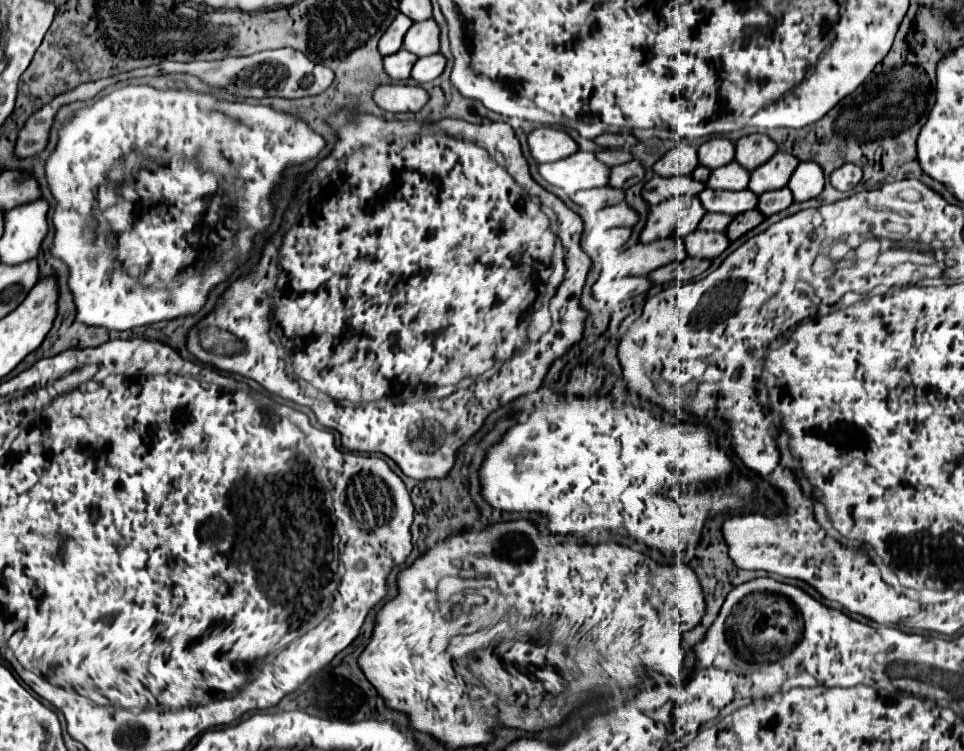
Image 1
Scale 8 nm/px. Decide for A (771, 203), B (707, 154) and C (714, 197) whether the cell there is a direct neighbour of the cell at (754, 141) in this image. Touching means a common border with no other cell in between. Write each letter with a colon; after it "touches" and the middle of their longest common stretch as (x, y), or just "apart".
A: apart
B: touches (735, 150)
C: apart

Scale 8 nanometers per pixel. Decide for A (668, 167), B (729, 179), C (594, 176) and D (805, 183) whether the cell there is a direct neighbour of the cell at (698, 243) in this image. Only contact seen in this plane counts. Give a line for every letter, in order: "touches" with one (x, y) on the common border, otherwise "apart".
A: apart
B: apart
C: apart
D: apart

